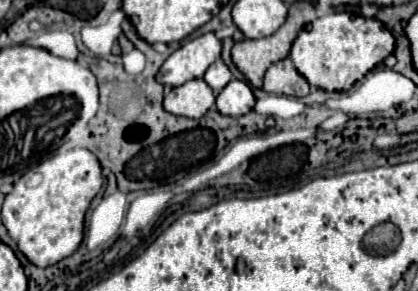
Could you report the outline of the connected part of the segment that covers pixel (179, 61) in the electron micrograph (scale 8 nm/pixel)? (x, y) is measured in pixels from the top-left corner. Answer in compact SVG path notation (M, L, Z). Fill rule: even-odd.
M208 32L200 38L194 38L180 46L170 58L162 64L158 72L158 82L182 86L188 80L202 78L208 66L220 58L222 42L216 38L214 32Z

